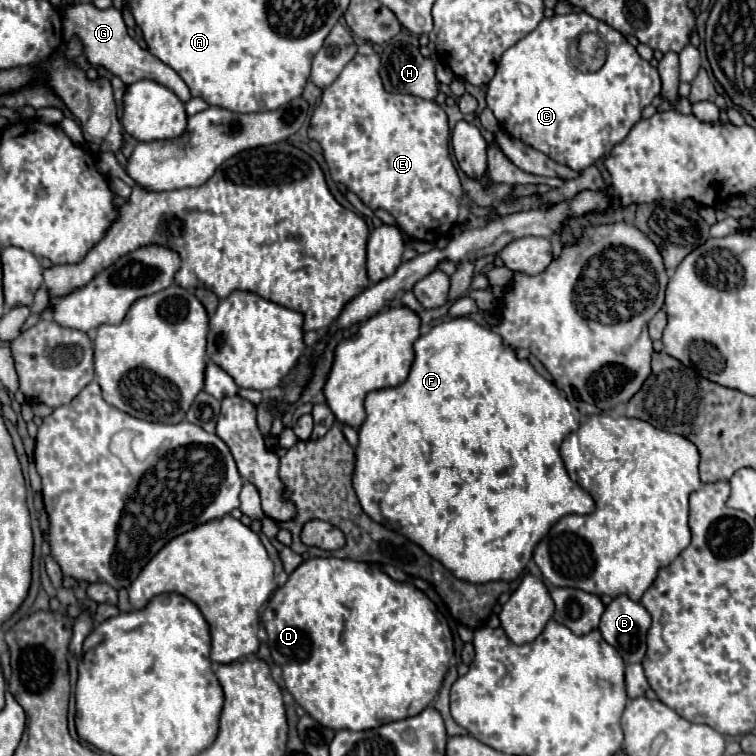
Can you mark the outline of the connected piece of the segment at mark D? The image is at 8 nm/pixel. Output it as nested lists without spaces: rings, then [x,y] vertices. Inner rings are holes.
[[[332,556],[315,557],[302,562],[290,574],[288,582],[282,588],[278,588],[276,594],[272,594],[272,598],[268,600],[268,606],[264,610],[262,622],[264,622],[264,628],[268,632],[268,648],[270,648],[272,660],[282,668],[282,678],[286,682],[288,692],[316,722],[320,722],[332,730],[342,730],[342,728],[370,730],[370,728],[376,728],[376,726],[386,724],[386,722],[394,722],[394,720],[402,720],[402,718],[420,714],[438,696],[438,692],[442,688],[442,680],[448,672],[450,658],[454,654],[452,632],[450,632],[448,624],[442,626],[442,620],[438,618],[435,603],[423,591],[416,588],[414,584],[404,584],[404,582],[392,580],[388,574],[384,574],[378,568],[372,568],[364,562],[354,562],[348,558],[340,560],[340,558]]]

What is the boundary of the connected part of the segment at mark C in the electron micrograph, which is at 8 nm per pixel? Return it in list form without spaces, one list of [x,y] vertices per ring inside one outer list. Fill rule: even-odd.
[[[574,12],[566,16],[544,18],[534,32],[530,32],[516,46],[502,54],[496,74],[486,86],[486,102],[496,120],[502,124],[502,130],[512,138],[518,138],[524,144],[544,152],[546,156],[552,156],[552,160],[582,172],[596,160],[608,156],[612,146],[626,138],[630,128],[640,120],[642,108],[654,100],[660,88],[662,80],[658,70],[640,58],[636,48],[628,44],[628,40],[618,30],[584,12]],[[584,32],[594,32],[606,42],[606,62],[596,72],[580,72],[572,66],[568,56],[570,40]]]

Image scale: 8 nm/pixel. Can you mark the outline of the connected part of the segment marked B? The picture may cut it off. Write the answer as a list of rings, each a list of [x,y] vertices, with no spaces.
[[[628,596],[614,598],[600,620],[604,640],[616,648],[626,664],[642,662],[646,656],[646,632],[650,628],[650,614]]]

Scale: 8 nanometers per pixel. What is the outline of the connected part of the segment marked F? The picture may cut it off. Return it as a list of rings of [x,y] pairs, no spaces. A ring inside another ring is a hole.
[[[454,318],[434,326],[428,334],[416,340],[414,352],[416,358],[406,382],[394,388],[374,390],[366,396],[366,420],[358,428],[360,442],[356,448],[356,468],[352,474],[352,486],[356,490],[360,506],[378,524],[396,526],[426,554],[442,562],[456,578],[472,584],[484,584],[494,580],[512,582],[522,574],[522,570],[532,558],[534,546],[546,536],[546,532],[556,520],[560,520],[566,514],[590,514],[594,510],[592,496],[588,496],[584,488],[576,486],[570,480],[564,462],[558,454],[558,446],[562,444],[564,436],[580,426],[580,412],[560,394],[560,390],[550,380],[540,376],[528,360],[516,358],[516,352],[504,344],[500,334],[476,324],[472,318]]]

